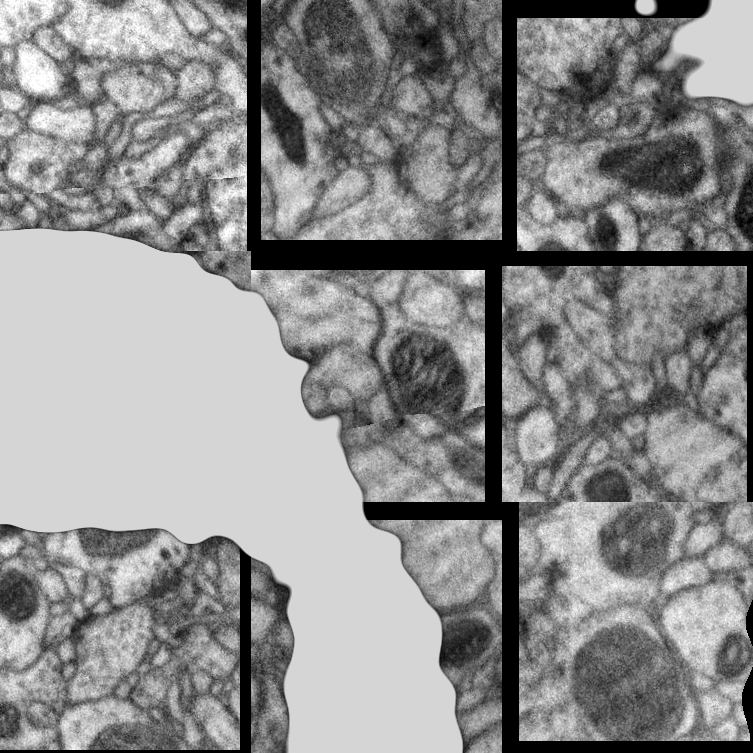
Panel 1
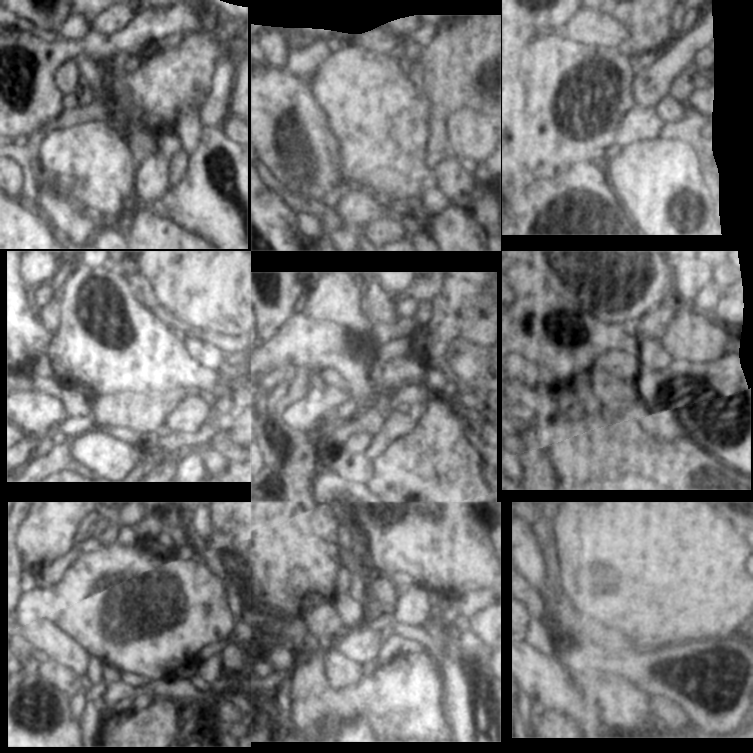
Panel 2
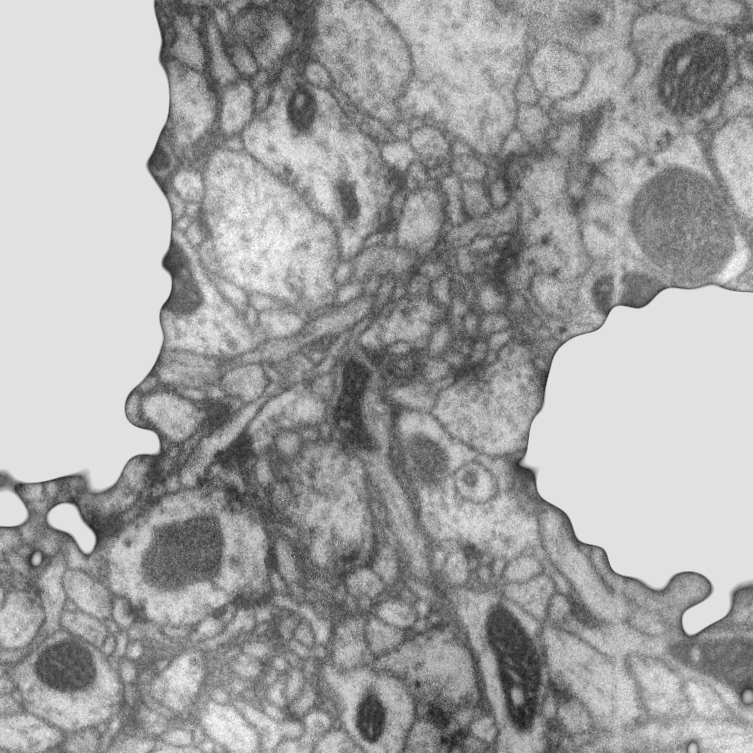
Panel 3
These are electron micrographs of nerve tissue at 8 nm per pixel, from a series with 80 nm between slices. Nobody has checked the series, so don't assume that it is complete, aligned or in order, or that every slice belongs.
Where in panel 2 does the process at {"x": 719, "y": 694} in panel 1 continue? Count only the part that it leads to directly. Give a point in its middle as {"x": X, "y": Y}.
{"x": 693, "y": 274}

